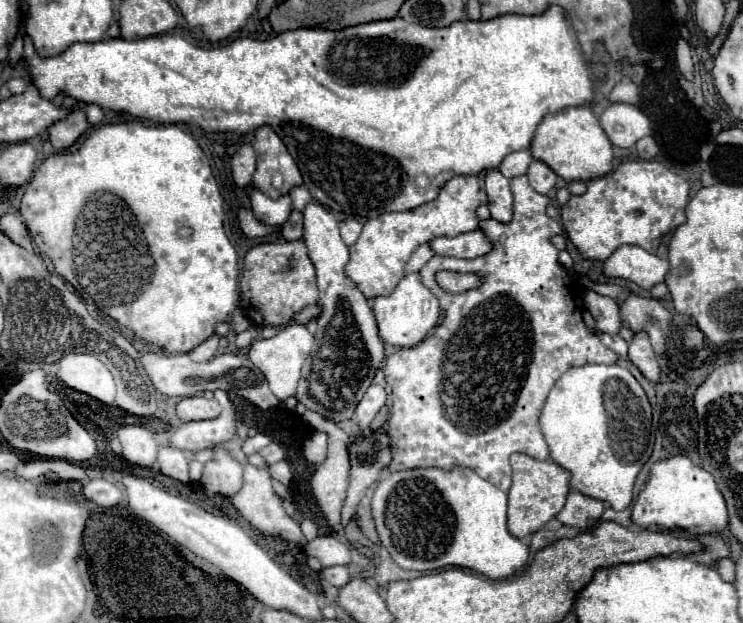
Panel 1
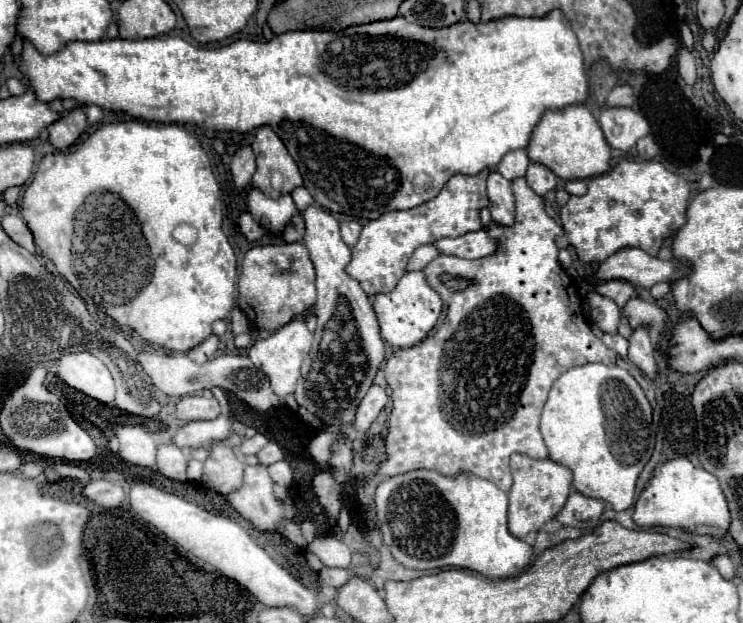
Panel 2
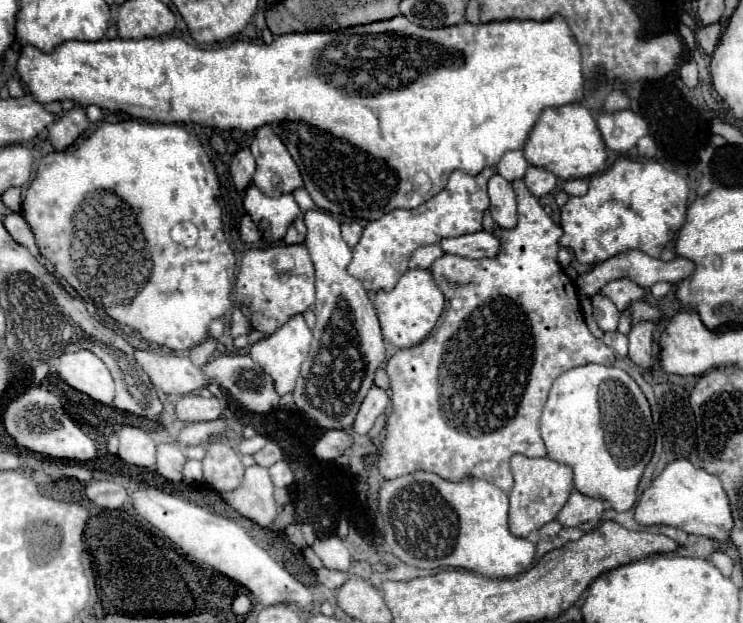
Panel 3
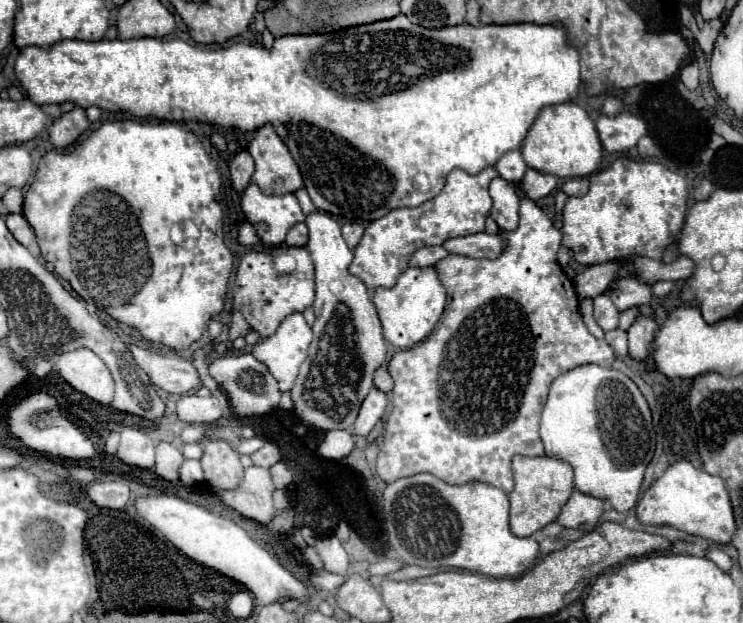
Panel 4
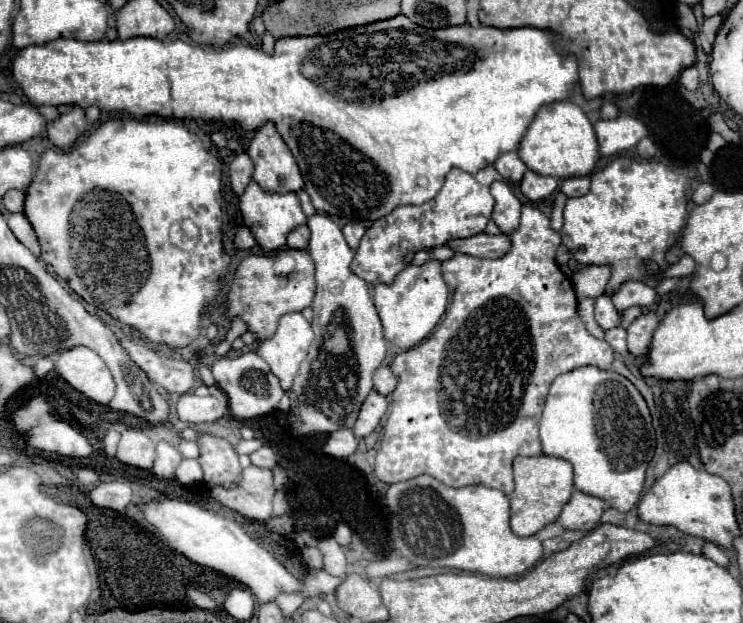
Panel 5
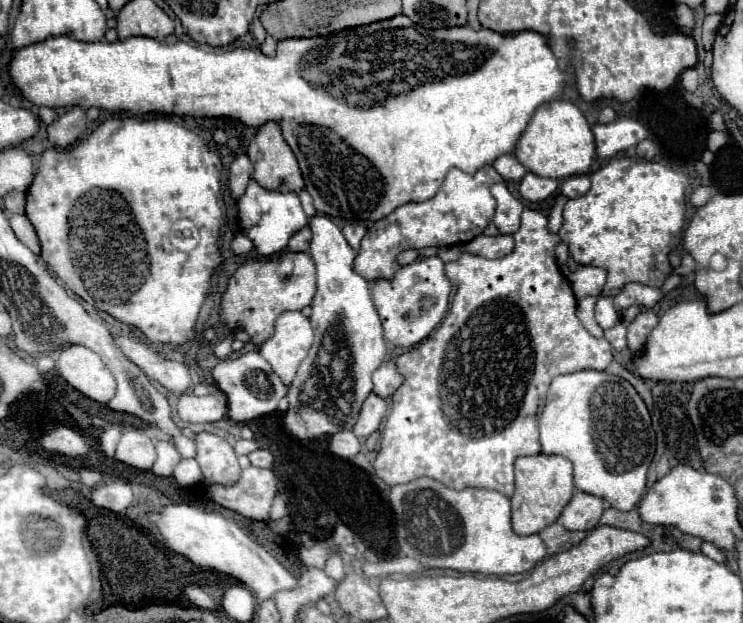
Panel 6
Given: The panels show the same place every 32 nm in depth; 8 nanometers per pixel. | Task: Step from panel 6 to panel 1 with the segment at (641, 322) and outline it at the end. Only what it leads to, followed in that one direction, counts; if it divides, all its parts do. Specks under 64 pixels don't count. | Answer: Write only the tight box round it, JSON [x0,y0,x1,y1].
[628,332,660,382]

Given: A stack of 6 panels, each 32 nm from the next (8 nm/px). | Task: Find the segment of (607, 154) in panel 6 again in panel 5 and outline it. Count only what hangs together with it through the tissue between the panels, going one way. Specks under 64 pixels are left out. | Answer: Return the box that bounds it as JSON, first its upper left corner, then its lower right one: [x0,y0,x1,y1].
[594,114,648,156]

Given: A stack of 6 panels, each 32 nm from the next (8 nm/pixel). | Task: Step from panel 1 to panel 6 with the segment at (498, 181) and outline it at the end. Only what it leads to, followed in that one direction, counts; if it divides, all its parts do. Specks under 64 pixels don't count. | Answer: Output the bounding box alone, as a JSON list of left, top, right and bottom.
[492,184,522,234]

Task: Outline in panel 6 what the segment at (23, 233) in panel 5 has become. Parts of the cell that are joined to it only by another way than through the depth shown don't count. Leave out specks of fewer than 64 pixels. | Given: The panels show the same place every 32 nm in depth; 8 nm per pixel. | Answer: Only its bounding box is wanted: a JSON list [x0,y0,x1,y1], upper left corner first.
[10,214,40,254]

